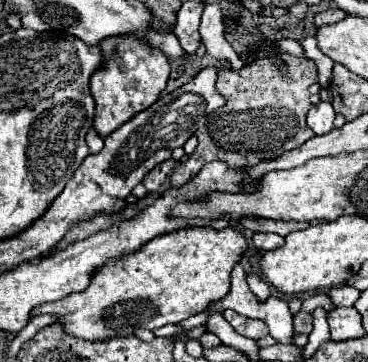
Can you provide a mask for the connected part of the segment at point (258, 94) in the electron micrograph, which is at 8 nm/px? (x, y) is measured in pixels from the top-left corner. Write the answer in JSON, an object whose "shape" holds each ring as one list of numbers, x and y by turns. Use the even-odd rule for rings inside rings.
{"shape":[[281,54,289,66,289,74,277,74,269,66,269,58,253,60,239,72,221,70,217,78,217,92,225,98,225,104,213,114,203,128,195,132,199,146,185,164,179,164,171,174,171,186,185,186,191,182,205,164,221,160,227,166,245,170,259,162,277,158,279,154,299,148,305,140,313,138,313,130,305,122,305,114,311,108,309,86,319,80,317,66,307,58]]}

